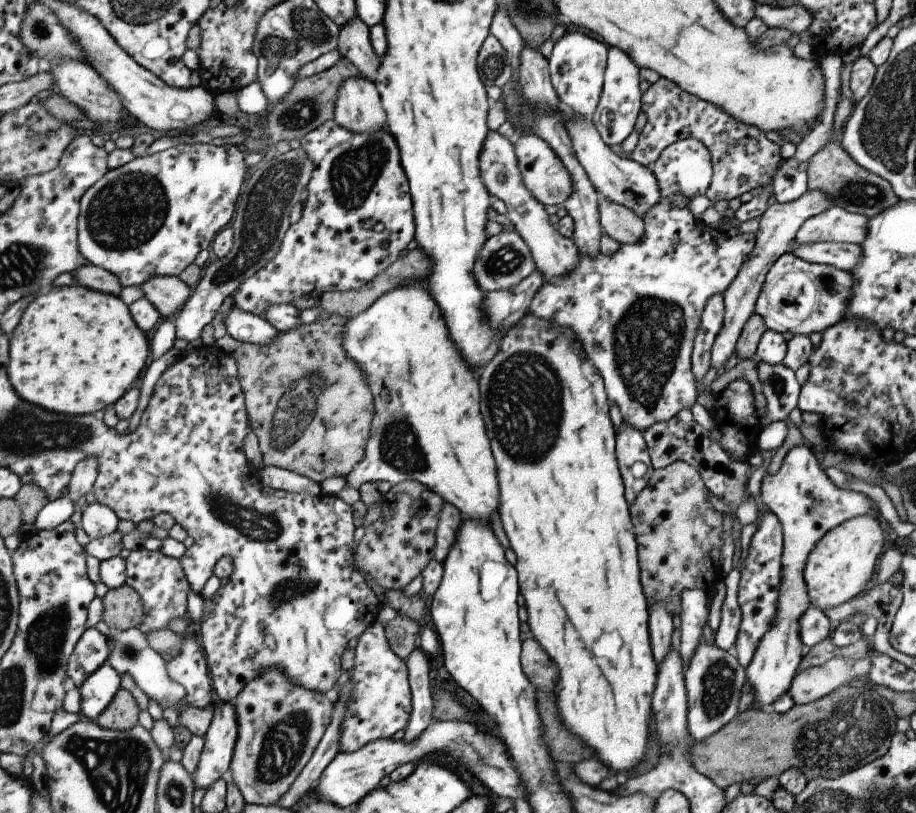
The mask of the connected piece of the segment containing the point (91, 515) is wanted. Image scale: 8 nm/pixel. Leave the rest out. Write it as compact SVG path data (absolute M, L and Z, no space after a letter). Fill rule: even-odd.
M93 503L82 513L81 528L91 539L108 536L117 530L120 520L116 513L108 506Z

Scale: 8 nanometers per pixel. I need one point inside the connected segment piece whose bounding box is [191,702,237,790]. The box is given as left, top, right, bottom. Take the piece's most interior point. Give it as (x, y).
(220, 740)

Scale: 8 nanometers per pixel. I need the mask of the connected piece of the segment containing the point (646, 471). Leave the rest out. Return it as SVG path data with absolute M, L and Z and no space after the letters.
M623 422L617 432L615 454L625 487L625 500L632 505L655 472L643 433Z

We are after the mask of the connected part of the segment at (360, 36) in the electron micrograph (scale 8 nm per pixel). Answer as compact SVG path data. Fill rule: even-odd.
M356 18L340 30L340 56L348 58L362 77L376 81L381 59L374 53L370 28L360 18Z

